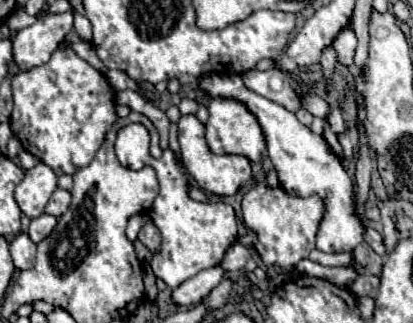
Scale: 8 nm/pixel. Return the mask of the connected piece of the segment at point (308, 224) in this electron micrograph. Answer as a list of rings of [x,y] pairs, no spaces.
[[[263,177],[251,191],[243,197],[243,221],[257,233],[257,251],[265,265],[279,265],[283,269],[293,269],[297,261],[305,259],[311,249],[315,249],[315,235],[325,213],[325,203],[317,195],[297,197],[289,195],[283,187],[269,187]]]

